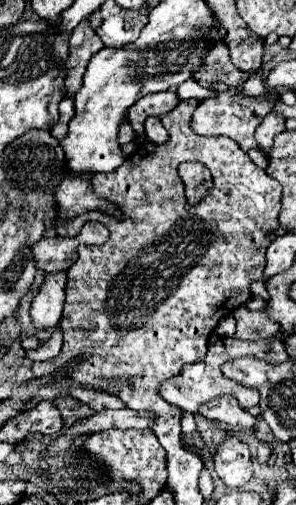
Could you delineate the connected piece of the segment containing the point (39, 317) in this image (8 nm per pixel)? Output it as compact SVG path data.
M65 273L47 275L29 311L35 329L53 329L59 323L63 299L65 299Z

